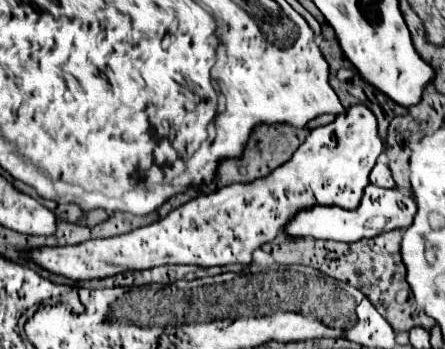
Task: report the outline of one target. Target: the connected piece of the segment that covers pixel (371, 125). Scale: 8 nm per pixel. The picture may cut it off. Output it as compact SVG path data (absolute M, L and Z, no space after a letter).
M354 105L346 115L336 115L330 125L312 129L290 161L272 171L272 177L256 179L248 185L228 185L216 193L200 195L174 209L164 219L134 229L128 235L90 239L66 247L38 247L22 251L22 257L72 281L106 279L122 271L152 269L158 265L250 265L252 251L274 241L284 225L288 225L302 209L314 205L356 209L382 149L384 145L378 137L376 117L368 107Z

